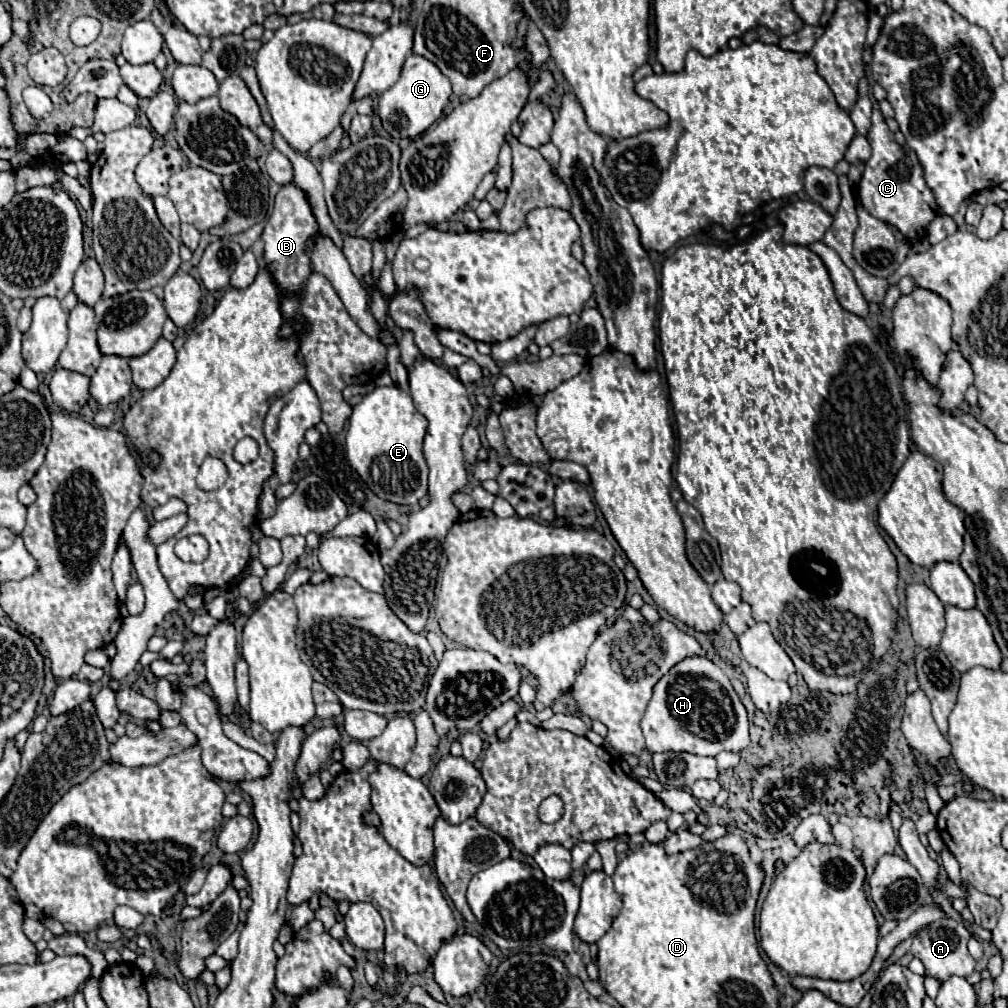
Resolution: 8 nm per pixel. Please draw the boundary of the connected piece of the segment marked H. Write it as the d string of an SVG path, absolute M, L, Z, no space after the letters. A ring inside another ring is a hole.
M699 656L685 658L657 682L641 728L651 754L691 752L697 756L717 756L723 750L741 752L751 742L747 710L727 674L709 658Z

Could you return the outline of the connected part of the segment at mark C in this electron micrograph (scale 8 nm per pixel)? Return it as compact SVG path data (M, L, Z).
M879 108L873 110L871 130L867 140L871 144L871 158L865 162L865 172L859 182L859 202L875 218L895 226L909 242L917 242L925 236L925 226L937 216L937 204L931 190L925 184L923 168L911 148L903 148L895 142L893 132L887 128Z

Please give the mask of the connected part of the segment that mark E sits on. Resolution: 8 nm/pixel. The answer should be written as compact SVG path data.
M377 386L373 392L365 394L363 400L353 406L347 430L347 461L361 476L361 480L383 500L395 504L415 506L427 494L427 464L423 458L423 438L427 432L427 418L417 412L413 400L407 392L393 386Z

